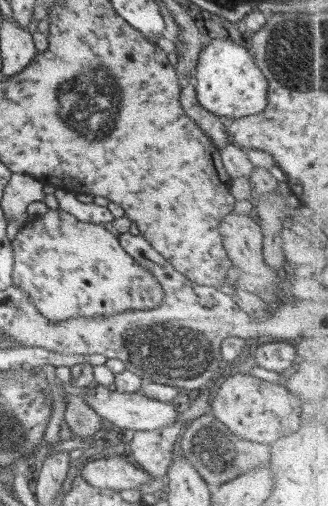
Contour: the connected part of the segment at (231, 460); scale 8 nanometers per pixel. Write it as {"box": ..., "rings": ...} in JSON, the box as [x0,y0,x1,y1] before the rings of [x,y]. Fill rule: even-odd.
{"box":[175,415,269,489],"rings":[[[211,415],[197,417],[196,420],[189,421],[180,433],[179,439],[175,440],[175,447],[188,459],[188,462],[211,489],[234,477],[239,477],[253,465],[269,461],[269,449],[265,449],[263,443],[251,443],[245,439],[237,439],[236,435],[234,436],[229,429],[214,420]]]}

